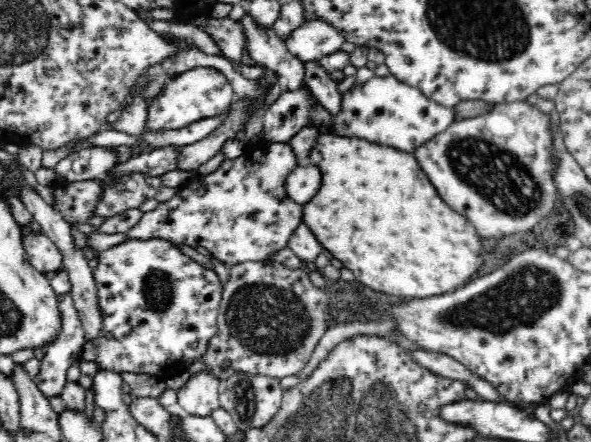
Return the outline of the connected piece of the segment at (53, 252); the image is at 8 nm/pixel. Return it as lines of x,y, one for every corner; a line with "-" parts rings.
43,232
23,234
22,242
30,264
46,276
63,268
63,256
59,247

